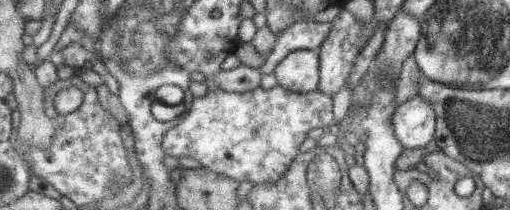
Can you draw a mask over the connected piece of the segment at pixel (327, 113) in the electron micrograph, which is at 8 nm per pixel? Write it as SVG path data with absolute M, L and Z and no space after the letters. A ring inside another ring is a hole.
M279 85L271 89L263 89L260 86L245 93L208 90L204 96L193 99L191 108L177 126L165 132L163 150L180 160L183 157L193 158L201 163L202 168L239 184L245 181L255 185L275 183L285 175L295 156L300 153L299 146L307 138L307 132L313 128L330 127L335 122L333 97L319 89L303 94L288 91Z

